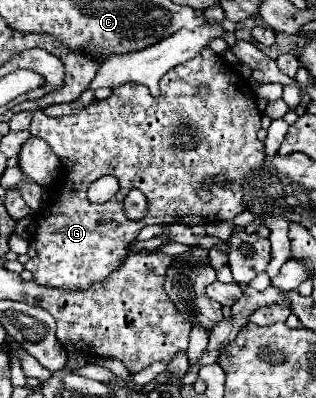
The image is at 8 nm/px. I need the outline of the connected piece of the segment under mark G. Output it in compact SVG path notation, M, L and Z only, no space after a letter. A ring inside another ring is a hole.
M210 48L202 50L202 54L196 54L192 60L188 60L188 62L184 62L184 64L178 64L178 66L174 66L172 70L168 70L168 72L162 76L162 80L160 80L160 96L152 96L150 90L148 90L148 86L126 84L126 86L120 86L120 88L112 90L112 96L110 96L110 98L106 98L106 100L94 100L94 102L90 102L88 106L84 106L80 112L74 112L74 114L66 114L66 116L52 118L52 116L46 116L42 108L36 110L34 116L32 116L30 134L32 134L32 136L38 136L38 138L42 138L42 140L46 140L48 146L54 150L54 154L58 154L62 174L64 174L64 182L60 182L60 188L52 188L52 192L46 196L46 206L42 206L44 210L42 210L42 214L38 214L38 218L36 218L36 228L34 228L32 236L28 238L28 242L36 246L38 256L36 256L34 260L28 260L28 262L24 264L24 268L30 270L30 272L32 272L32 280L38 282L38 284L42 284L42 286L64 288L64 290L82 290L82 288L90 288L94 282L102 282L108 274L112 274L114 270L118 270L118 266L122 266L124 260L128 258L128 252L130 252L132 244L136 242L138 232L140 232L144 226L148 226L148 224L174 224L174 222L178 222L178 224L194 226L194 224L204 224L204 222L212 222L212 220L216 220L216 222L218 222L218 220L232 220L236 214L240 214L240 212L244 210L244 204L242 204L242 196L244 196L244 192L242 192L242 190L244 190L244 188L242 188L242 184L244 184L244 174L248 174L254 166L260 166L260 164L264 162L264 158L266 158L266 154L264 154L264 142L260 142L258 136L256 136L258 130L260 130L260 110L256 108L256 94L254 94L254 90L252 90L252 94L250 94L248 82L242 78L242 84L240 84L240 74L238 74L236 70L232 72L230 66L222 60L222 56L214 54ZM220 172L226 174L228 182L226 182L226 184L216 184L216 186L210 184L208 190L210 190L212 200L208 200L208 202L200 200L200 196L196 194L196 190L202 186L202 182L204 182L206 178L212 178L212 176L216 176L216 174L220 174ZM106 174L112 174L112 176L118 178L120 190L118 190L116 196L114 196L112 200L108 200L106 204L90 204L88 198L84 196L86 190L90 188L90 184L92 184L94 180L98 180L98 178L102 178L102 176L106 176ZM134 188L140 190L140 192L146 196L146 204L148 204L146 216L144 216L142 220L136 220L136 222L128 220L126 214L116 212L116 210L122 210L124 198L126 198L128 192L134 190Z

